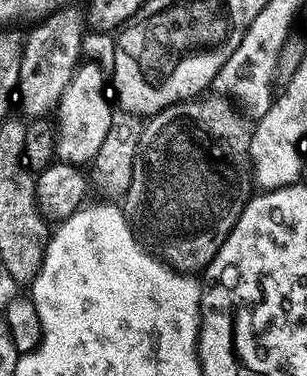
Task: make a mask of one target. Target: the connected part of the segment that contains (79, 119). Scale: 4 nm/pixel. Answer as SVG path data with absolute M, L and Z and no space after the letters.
M87 62L75 67L70 84L66 84L66 92L62 92L60 97L60 105L54 111L54 118L58 123L54 130L55 157L61 162L71 162L78 167L91 163L96 157L98 148L102 148L102 140L106 140L106 132L110 132L114 117L113 103L110 98L108 103L107 96L100 91L104 86L104 70L92 62Z

